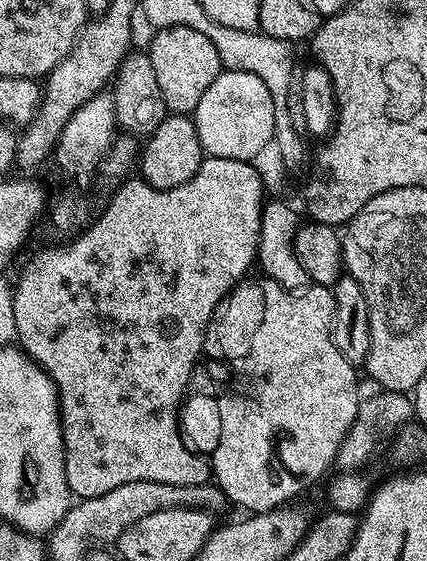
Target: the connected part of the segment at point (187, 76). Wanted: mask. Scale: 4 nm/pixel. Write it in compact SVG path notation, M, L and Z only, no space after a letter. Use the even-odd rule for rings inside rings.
M161 27L154 32L151 48L145 54L153 61L157 76L157 85L165 101L168 112L177 115L191 115L197 109L197 103L204 96L205 89L224 70L223 58L217 53L213 41L194 29L184 27Z

